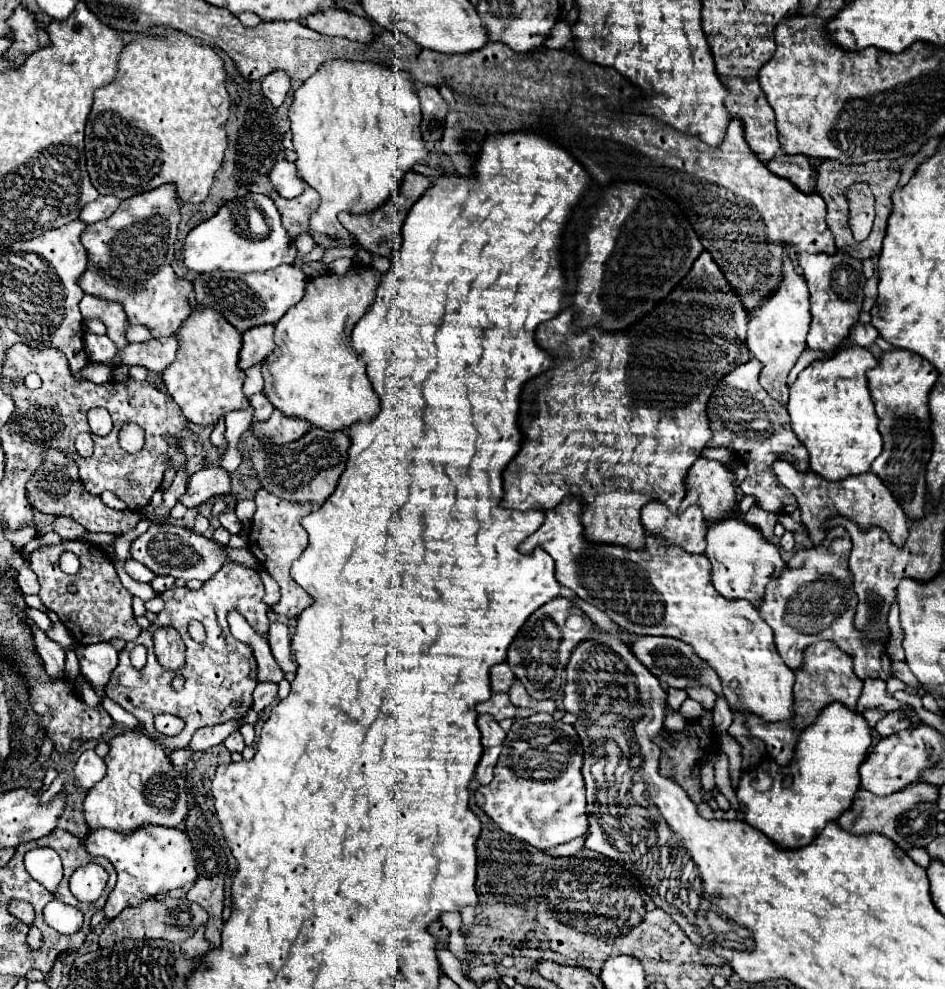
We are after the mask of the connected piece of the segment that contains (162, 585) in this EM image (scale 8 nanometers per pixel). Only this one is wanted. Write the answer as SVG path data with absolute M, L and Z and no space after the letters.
M157 575L157 577L151 581L151 587L153 587L153 591L155 591L155 593L163 593L163 591L171 589L171 587L173 587L173 583L175 583L175 579L173 579L173 577Z

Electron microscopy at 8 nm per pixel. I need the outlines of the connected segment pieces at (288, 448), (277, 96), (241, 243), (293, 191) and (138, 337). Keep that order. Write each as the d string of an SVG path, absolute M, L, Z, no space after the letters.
M311 427L301 439L285 445L259 445L249 453L251 469L257 473L263 489L287 499L323 505L337 487L341 473L345 471L349 449L349 435L345 431L325 431Z
M273 71L273 73L265 75L265 79L261 81L263 93L271 99L271 103L275 107L279 107L285 101L285 95L289 91L289 81L291 81L291 77L285 71Z
M249 193L245 197L247 201L253 199L253 205L261 211L265 217L265 223L269 225L269 235L257 241L249 241L245 237L239 237L235 231L235 217L233 217L233 201L223 205L211 219L199 223L189 231L183 243L183 257L185 265L193 269L195 273L211 273L211 271L237 271L237 273L253 273L253 271L267 271L273 267L279 267L283 263L293 263L295 259L295 245L281 227L281 217L275 207L275 203L261 195L261 193Z
M277 161L273 171L269 173L269 179L277 193L281 193L285 199L295 199L305 191L305 183L297 173L295 163L289 161Z
M129 325L127 327L127 339L131 343L145 343L145 341L153 339L153 335L151 335L151 329L145 325Z

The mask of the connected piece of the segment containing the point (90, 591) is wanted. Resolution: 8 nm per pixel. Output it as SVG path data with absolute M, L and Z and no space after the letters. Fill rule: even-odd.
M63 541L61 545L43 545L31 553L29 563L39 577L41 601L49 611L59 615L61 623L75 635L77 643L91 645L91 643L109 641L113 637L133 641L139 637L141 627L137 625L131 609L133 595L121 585L113 563L101 551L99 545L85 543L85 541ZM63 551L73 551L79 557L81 561L79 573L67 575L59 569L59 557ZM69 585L75 587L75 593L67 591Z

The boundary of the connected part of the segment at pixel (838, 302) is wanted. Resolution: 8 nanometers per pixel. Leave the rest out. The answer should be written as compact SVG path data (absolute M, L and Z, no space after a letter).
M847 251L827 253L801 253L799 265L803 269L805 281L811 295L811 329L807 333L807 347L831 353L839 343L849 335L851 327L859 321L861 303L863 303L863 285L867 277L863 275L863 265L859 259L853 259Z

